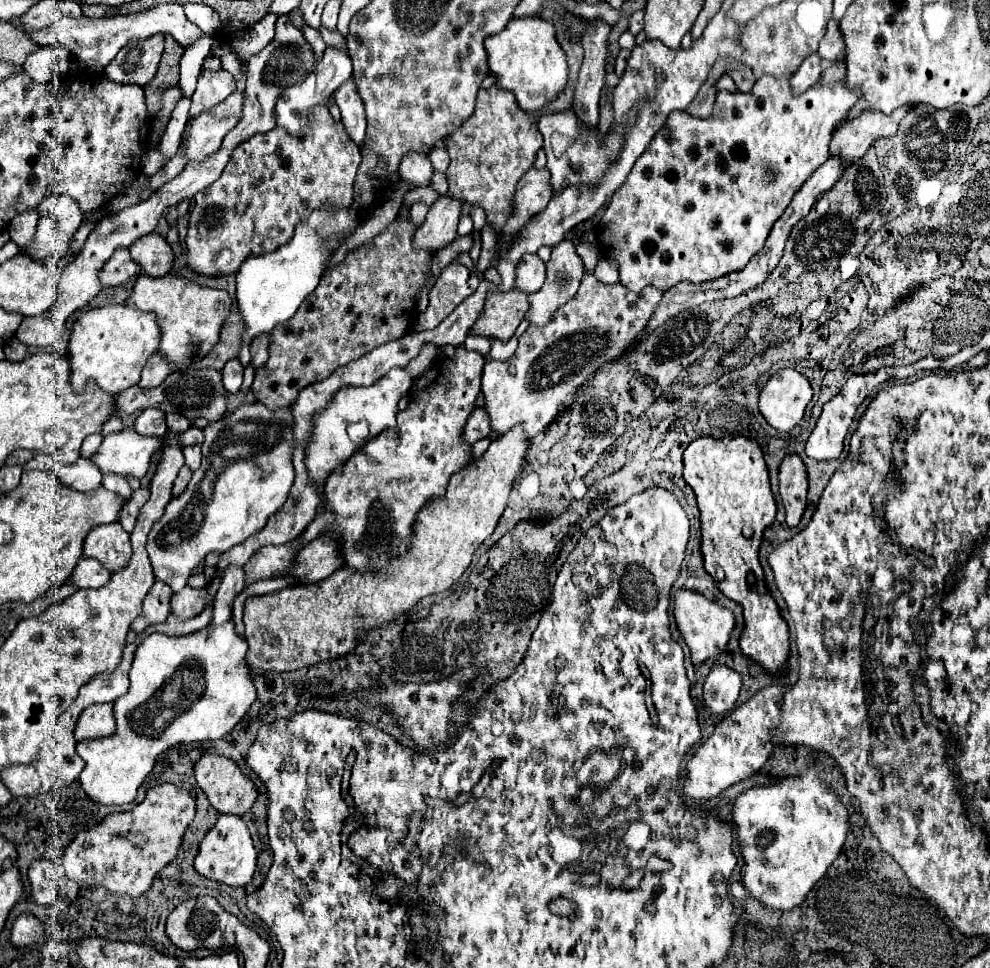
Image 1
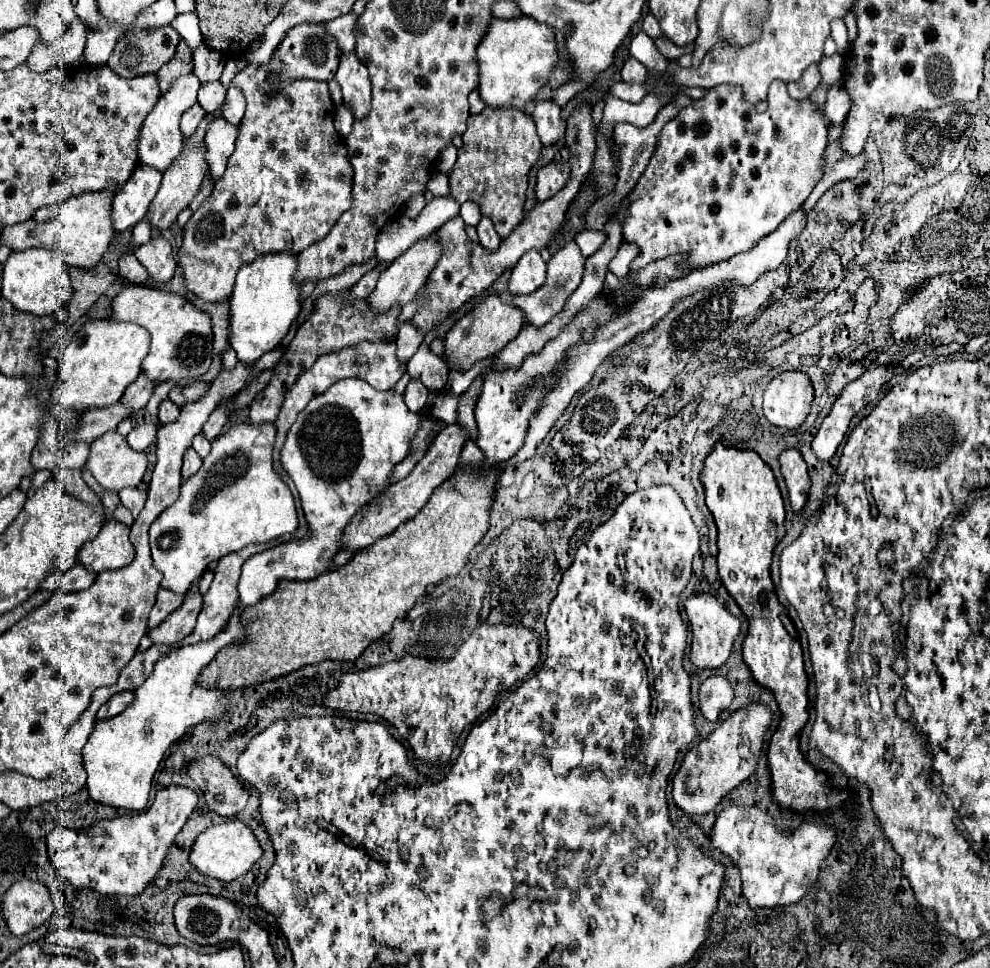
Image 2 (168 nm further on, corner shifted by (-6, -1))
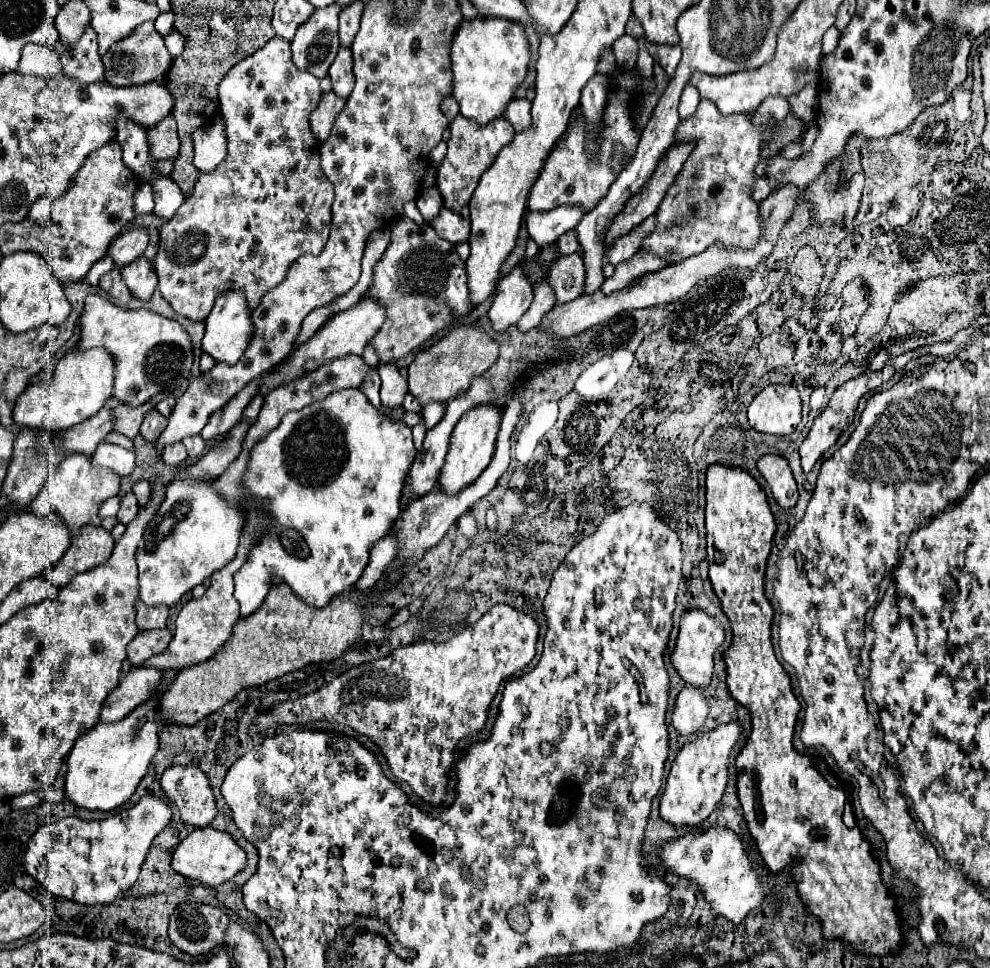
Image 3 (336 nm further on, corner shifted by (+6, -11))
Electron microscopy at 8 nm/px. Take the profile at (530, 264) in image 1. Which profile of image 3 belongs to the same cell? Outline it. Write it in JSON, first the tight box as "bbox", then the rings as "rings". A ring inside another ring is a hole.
{"bbox":[489,265,533,331],"rings":[[[517,265],[509,275],[505,275],[495,291],[495,301],[489,309],[489,319],[497,331],[505,331],[509,325],[517,325],[521,315],[529,309],[533,299],[531,281]]]}

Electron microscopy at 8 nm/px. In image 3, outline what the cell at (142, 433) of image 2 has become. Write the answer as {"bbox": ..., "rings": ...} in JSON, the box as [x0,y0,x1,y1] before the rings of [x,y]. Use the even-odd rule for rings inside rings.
{"bbox":[93,443,135,475],"rings":[[[99,443],[97,451],[93,453],[93,461],[101,467],[109,467],[117,471],[119,475],[129,475],[135,467],[135,453],[129,449],[123,449],[113,443]]]}

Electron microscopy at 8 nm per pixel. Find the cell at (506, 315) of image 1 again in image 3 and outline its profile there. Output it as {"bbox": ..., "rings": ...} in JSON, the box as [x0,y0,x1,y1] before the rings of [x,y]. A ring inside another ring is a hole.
{"bbox":[409,325,499,405],"rings":[[[477,325],[453,327],[443,339],[433,343],[431,347],[419,351],[409,365],[409,393],[419,399],[421,405],[429,401],[447,401],[457,393],[469,389],[471,377],[485,373],[499,355],[499,343],[491,339]]]}

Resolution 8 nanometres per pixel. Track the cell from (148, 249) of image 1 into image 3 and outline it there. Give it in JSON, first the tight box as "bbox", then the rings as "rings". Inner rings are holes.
{"bbox":[121,257,157,299],"rings":[[[139,257],[133,263],[121,267],[121,275],[131,293],[139,299],[151,299],[157,289],[155,267],[147,257]]]}

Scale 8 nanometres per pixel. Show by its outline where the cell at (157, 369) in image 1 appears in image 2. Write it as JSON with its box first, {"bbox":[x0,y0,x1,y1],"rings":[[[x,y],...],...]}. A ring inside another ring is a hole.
{"bbox":[119,373,155,415],"rings":[[[141,373],[141,375],[137,377],[137,381],[133,381],[133,383],[129,385],[129,389],[125,389],[125,393],[123,393],[123,397],[121,397],[119,403],[127,405],[129,415],[135,415],[139,409],[143,409],[143,407],[147,405],[149,397],[151,397],[151,393],[153,393],[153,387],[155,387],[155,383],[149,381],[149,379]]]}

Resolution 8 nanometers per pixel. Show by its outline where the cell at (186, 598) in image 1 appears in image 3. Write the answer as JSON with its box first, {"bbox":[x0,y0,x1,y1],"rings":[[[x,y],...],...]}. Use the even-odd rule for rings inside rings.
{"bbox":[127,627,173,665],"rings":[[[167,627],[153,629],[153,631],[139,631],[137,637],[127,647],[127,659],[133,665],[141,665],[149,657],[161,655],[167,649],[171,639],[173,639],[173,633]]]}

